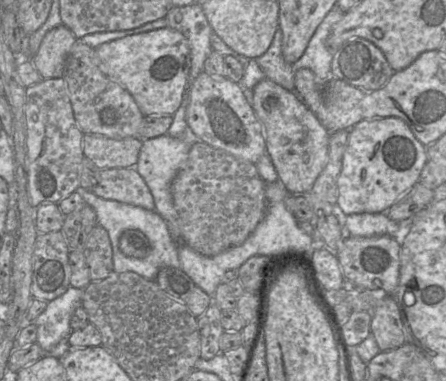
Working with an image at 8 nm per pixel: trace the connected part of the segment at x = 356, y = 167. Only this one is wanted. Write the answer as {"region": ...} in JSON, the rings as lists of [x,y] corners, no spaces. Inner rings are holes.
{"region":[[[385,117],[362,120],[349,129],[342,169],[338,178],[337,204],[346,215],[387,213],[388,209],[419,181],[426,160],[426,146],[414,136],[410,127],[402,119]]]}

